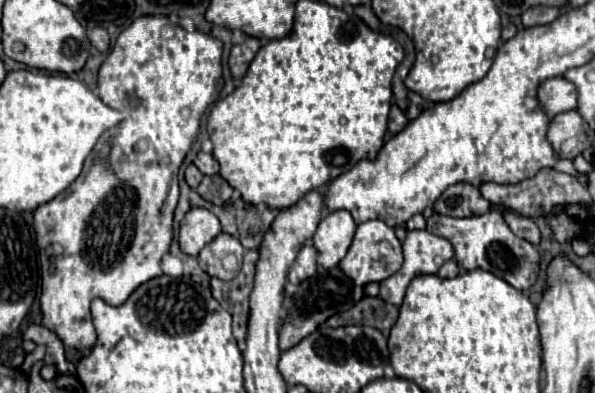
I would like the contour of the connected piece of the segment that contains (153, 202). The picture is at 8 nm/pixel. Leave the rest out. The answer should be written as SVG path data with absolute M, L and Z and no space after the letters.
M141 16L119 34L111 54L101 64L97 78L99 98L125 114L119 126L107 130L113 138L111 154L111 138L105 134L101 138L99 160L93 162L93 150L85 160L83 172L91 164L93 166L85 174L81 174L81 178L77 178L65 192L35 210L33 228L37 234L41 258L43 326L53 330L69 348L89 350L97 340L95 330L91 330L90 304L93 298L103 298L107 304L119 306L139 284L163 274L159 262L161 256L169 252L169 244L173 240L173 210L179 200L177 172L193 140L197 138L201 116L215 102L219 90L223 88L221 40L203 32L187 32L179 26L175 26L175 36L171 40L165 40L161 38L163 26L167 26L165 16Z

